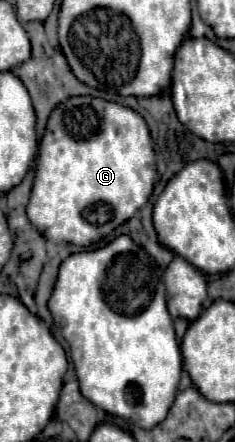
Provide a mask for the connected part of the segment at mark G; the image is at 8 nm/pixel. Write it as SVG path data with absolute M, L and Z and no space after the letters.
M77 96L57 106L47 122L45 136L39 144L39 158L35 168L35 182L27 216L37 230L51 242L69 242L75 246L89 246L109 236L117 226L127 222L141 206L147 204L153 192L157 174L153 140L145 120L131 108L115 102L105 102L91 96Z

